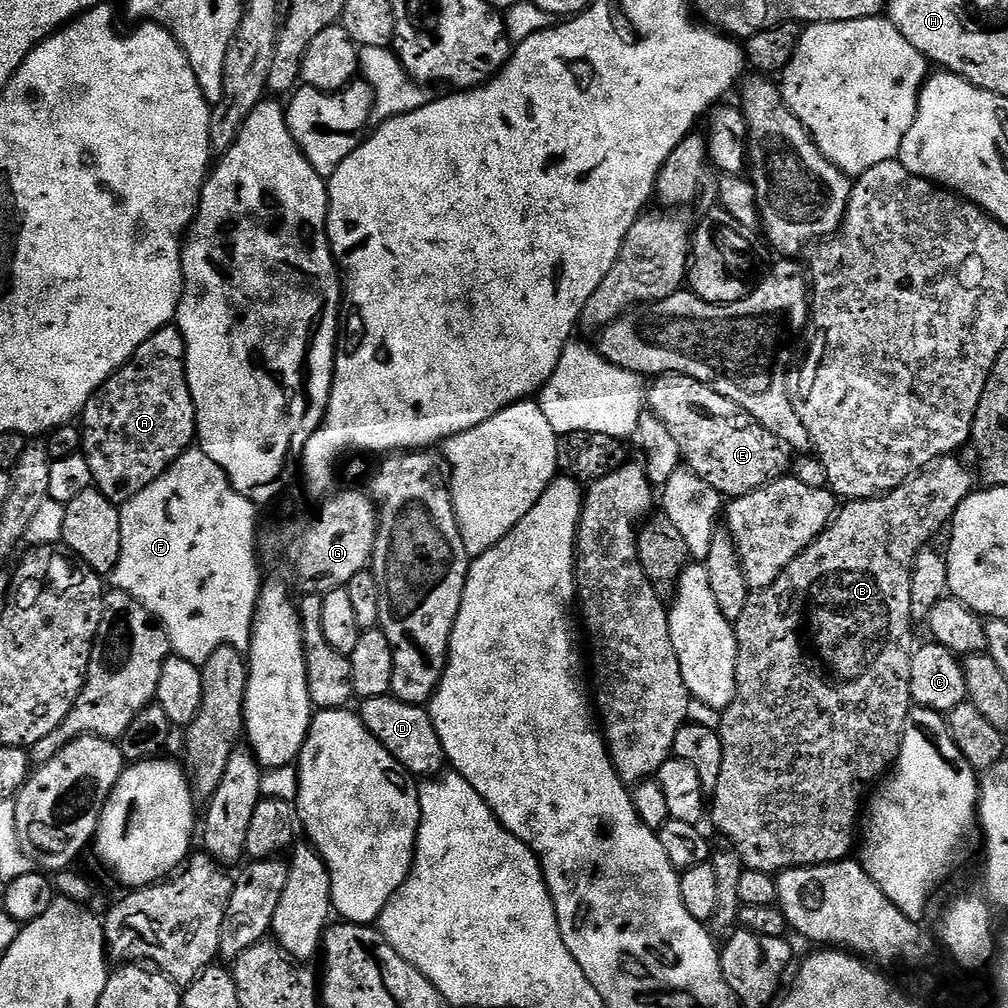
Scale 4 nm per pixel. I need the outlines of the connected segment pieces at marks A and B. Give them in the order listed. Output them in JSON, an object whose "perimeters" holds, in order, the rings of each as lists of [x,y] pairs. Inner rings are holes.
{"perimeters":[[[[175,326],[158,329],[153,336],[135,345],[132,361],[121,363],[116,373],[88,399],[82,413],[82,455],[90,466],[95,487],[113,504],[125,504],[134,494],[146,490],[154,478],[158,478],[182,453],[193,447],[196,440],[196,411],[194,398],[186,378],[186,346]]],[[[956,454],[944,456],[933,467],[872,500],[847,501],[832,517],[832,523],[826,531],[806,550],[802,550],[802,554],[798,554],[798,558],[794,558],[794,562],[790,562],[790,566],[778,574],[772,585],[749,595],[746,610],[742,610],[742,618],[734,621],[737,636],[737,688],[733,701],[720,712],[718,731],[724,747],[722,774],[718,774],[718,786],[710,796],[710,820],[712,816],[713,826],[729,840],[727,843],[740,856],[745,869],[779,874],[788,868],[833,864],[845,859],[851,853],[848,852],[851,848],[853,851],[858,836],[858,821],[862,816],[862,801],[866,796],[864,787],[872,783],[875,785],[895,765],[912,704],[910,662],[914,651],[914,621],[911,616],[910,586],[915,558],[932,544],[931,540],[943,528],[945,531],[946,526],[951,525],[952,515],[978,484],[974,472],[960,458]]]]}

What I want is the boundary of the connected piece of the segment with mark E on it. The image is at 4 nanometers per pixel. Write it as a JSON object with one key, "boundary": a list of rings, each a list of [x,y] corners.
{"boundary":[[[675,374],[655,377],[646,392],[646,408],[656,415],[662,422],[662,426],[666,426],[666,430],[670,432],[670,438],[678,442],[680,459],[687,469],[698,478],[704,479],[724,498],[750,494],[770,482],[779,480],[789,471],[790,452],[785,445],[781,444],[778,437],[770,434],[749,412],[742,410],[742,406],[730,402],[730,398],[722,398],[722,394],[710,390],[710,386],[694,378]]]}

